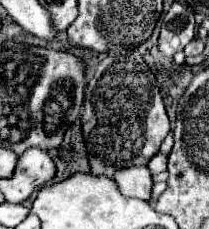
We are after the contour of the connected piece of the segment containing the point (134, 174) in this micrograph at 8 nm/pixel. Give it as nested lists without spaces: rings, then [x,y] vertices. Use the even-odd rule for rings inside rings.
[[[132,166],[132,168],[118,170],[114,180],[118,182],[118,188],[124,196],[140,198],[146,202],[152,196],[154,180],[152,180],[152,172],[146,166]]]

